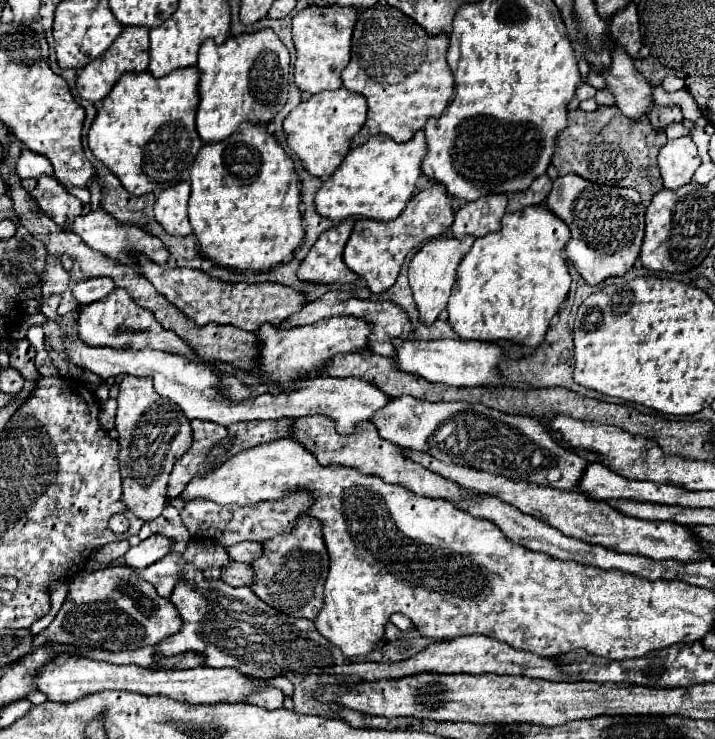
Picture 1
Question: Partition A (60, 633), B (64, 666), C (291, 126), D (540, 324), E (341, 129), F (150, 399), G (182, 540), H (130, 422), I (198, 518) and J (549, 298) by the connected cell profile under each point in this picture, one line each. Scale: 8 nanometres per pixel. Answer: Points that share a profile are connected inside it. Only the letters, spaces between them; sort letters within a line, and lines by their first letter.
A
B
C E
D J
F H
G
I

